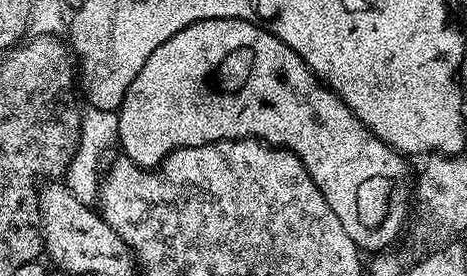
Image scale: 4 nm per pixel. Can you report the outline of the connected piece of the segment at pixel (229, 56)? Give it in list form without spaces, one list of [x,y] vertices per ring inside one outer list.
[[[206,19],[181,29],[181,33],[173,33],[173,37],[169,37],[169,41],[165,41],[165,45],[157,45],[157,49],[153,49],[153,53],[149,53],[149,61],[145,61],[145,65],[141,65],[141,73],[137,73],[133,85],[129,85],[122,105],[117,108],[117,114],[119,116],[118,146],[123,146],[122,154],[134,161],[139,167],[154,169],[163,162],[166,155],[182,147],[201,147],[206,143],[219,143],[223,139],[232,141],[237,139],[258,139],[276,149],[292,151],[299,158],[305,165],[305,169],[311,174],[311,179],[317,185],[321,197],[325,197],[329,209],[337,215],[337,221],[341,221],[341,226],[345,228],[345,233],[349,233],[349,237],[353,237],[355,244],[364,252],[379,253],[384,249],[390,248],[387,246],[408,226],[409,204],[413,199],[412,184],[407,184],[408,160],[400,155],[399,152],[393,150],[392,147],[388,147],[387,144],[381,142],[349,110],[341,95],[333,94],[307,68],[305,61],[301,61],[301,57],[297,57],[297,53],[293,53],[293,49],[289,49],[289,45],[282,43],[276,35],[258,23],[251,23],[247,19]]]

